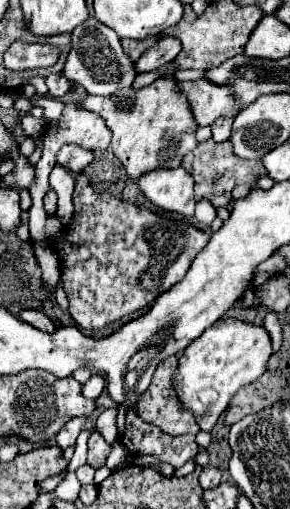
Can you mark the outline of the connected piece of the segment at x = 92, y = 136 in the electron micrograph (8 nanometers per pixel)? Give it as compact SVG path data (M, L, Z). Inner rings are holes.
M68 101L64 111L62 111L62 117L56 120L56 123L50 123L46 133L44 133L44 149L42 149L42 159L36 163L36 183L30 187L30 195L32 205L28 211L29 213L29 233L30 238L34 241L44 240L45 238L45 222L48 218L44 209L43 198L49 188L49 175L56 163L56 151L62 147L62 145L78 145L82 149L90 149L90 151L104 151L108 145L110 145L110 129L106 127L104 119L98 117L96 113L90 113L86 109L78 109L74 101Z

